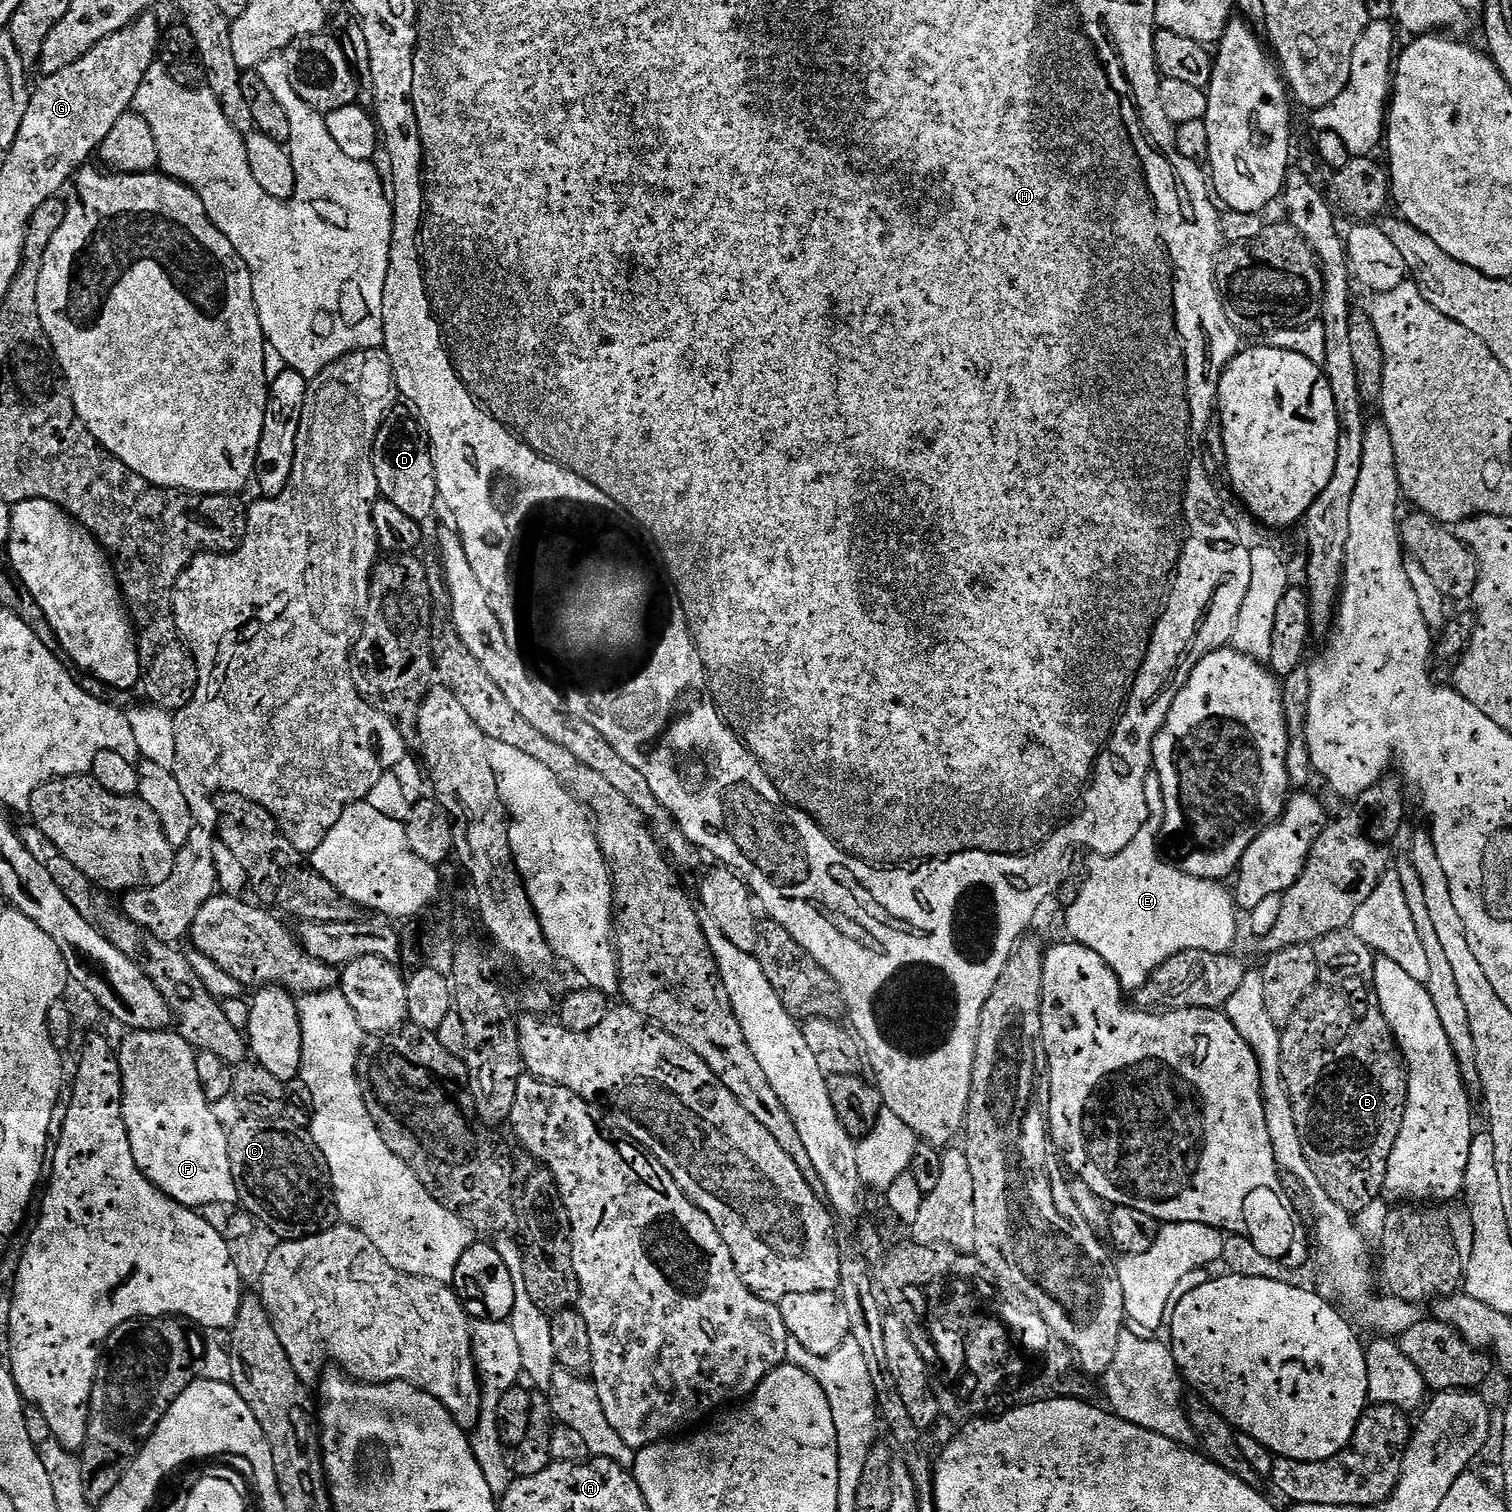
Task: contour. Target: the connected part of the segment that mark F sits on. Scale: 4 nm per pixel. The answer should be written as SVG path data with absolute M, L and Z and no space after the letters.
M135 1030L127 1033L121 1044L118 1044L118 1059L120 1061L120 1069L122 1070L122 1106L124 1107L124 1121L126 1122L126 1130L130 1138L130 1146L134 1154L134 1162L138 1162L138 1166L142 1170L145 1178L152 1183L160 1192L165 1192L174 1202L185 1204L187 1208L193 1210L204 1210L207 1204L236 1204L239 1201L238 1186L234 1186L234 1174L230 1170L230 1154L228 1153L228 1132L226 1128L220 1125L220 1120L216 1117L213 1101L206 1098L206 1094L202 1090L202 1082L198 1082L198 1066L196 1065L195 1048L190 1046L190 1042L186 1042L186 1038L182 1038L180 1033L175 1030L165 1030L162 1032L138 1032Z

